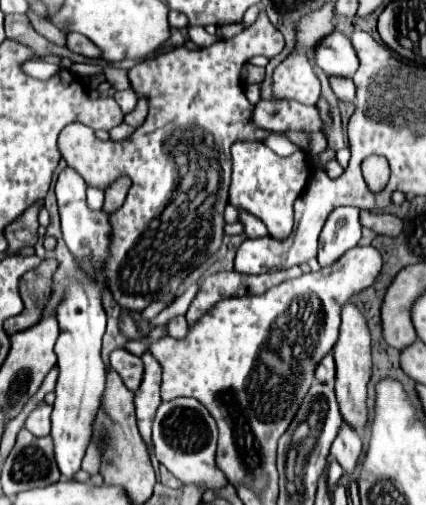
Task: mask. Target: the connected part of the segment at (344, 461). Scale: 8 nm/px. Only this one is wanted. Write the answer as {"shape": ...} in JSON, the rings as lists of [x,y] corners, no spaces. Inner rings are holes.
{"shape":[[[346,423],[340,427],[340,433],[338,437],[334,439],[332,443],[332,457],[338,459],[338,463],[342,465],[344,473],[352,475],[358,461],[360,461],[360,455],[362,455],[362,441],[358,437],[356,431],[352,431],[352,427],[348,427]]]}

